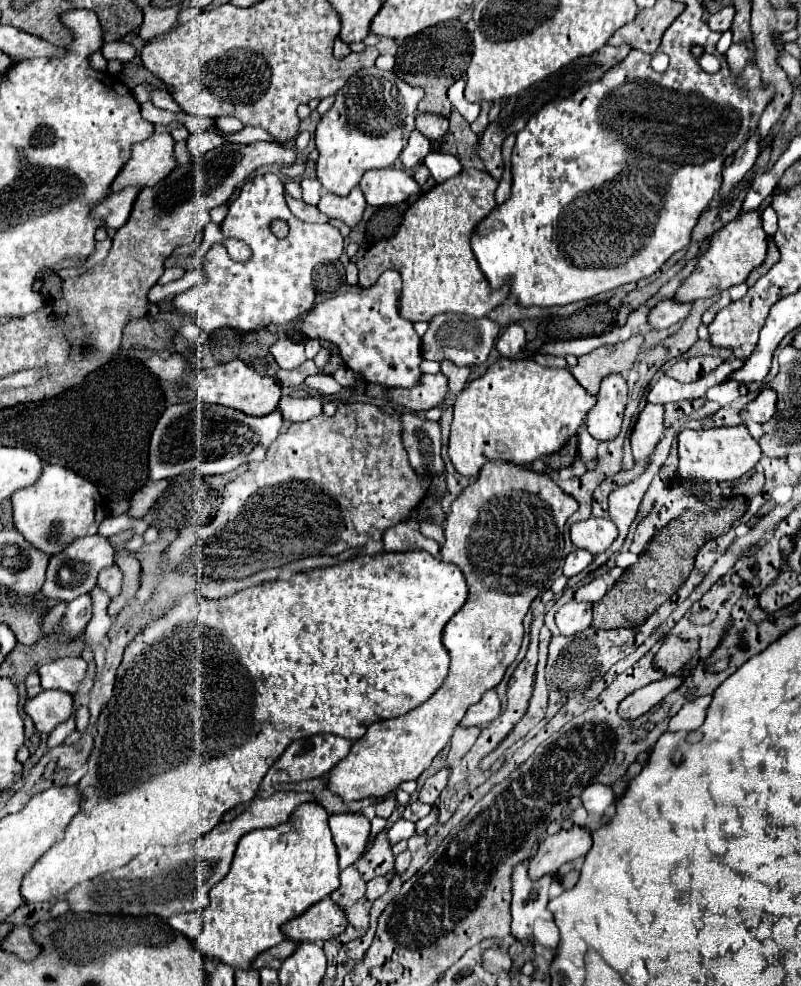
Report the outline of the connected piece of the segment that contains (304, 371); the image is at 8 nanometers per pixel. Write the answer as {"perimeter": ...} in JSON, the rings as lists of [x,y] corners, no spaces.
{"perimeter":[[[305,361],[300,367],[297,369],[293,369],[293,371],[277,371],[275,375],[273,375],[273,379],[281,385],[281,387],[297,387],[297,385],[301,385],[301,381],[307,377],[307,375],[311,375],[311,373],[317,373],[317,369],[315,369],[315,365],[313,365],[313,361]]]}

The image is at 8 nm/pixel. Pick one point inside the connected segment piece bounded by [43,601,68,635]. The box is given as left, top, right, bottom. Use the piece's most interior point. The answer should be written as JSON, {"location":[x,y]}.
{"location":[55,614]}

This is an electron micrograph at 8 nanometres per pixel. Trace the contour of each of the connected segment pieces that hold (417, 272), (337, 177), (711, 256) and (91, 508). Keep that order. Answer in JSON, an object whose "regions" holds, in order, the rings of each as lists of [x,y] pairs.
{"regions":[[[[463,169],[455,179],[447,179],[421,193],[405,211],[397,233],[371,245],[357,261],[359,285],[371,287],[383,271],[395,269],[403,277],[401,317],[413,323],[431,321],[441,313],[487,317],[489,311],[507,299],[507,291],[491,291],[485,275],[479,271],[469,239],[475,223],[497,205],[497,185],[485,171]]],[[[371,67],[371,69],[359,71],[359,75],[353,75],[343,85],[343,89],[337,91],[335,105],[321,117],[315,131],[315,147],[319,151],[315,173],[321,185],[335,195],[347,195],[353,187],[359,185],[359,179],[367,169],[391,167],[393,161],[403,151],[403,147],[407,145],[409,133],[415,129],[417,103],[421,99],[423,99],[423,89],[407,85],[405,81],[397,79],[391,71],[381,71],[377,67]]],[[[759,211],[743,213],[741,217],[727,223],[723,229],[719,229],[711,237],[709,247],[699,257],[697,267],[675,291],[675,299],[679,299],[679,303],[693,303],[697,299],[719,295],[721,291],[725,291],[737,283],[743,283],[747,279],[747,275],[763,263],[765,253],[767,253],[767,233],[761,227]]],[[[43,465],[43,475],[31,487],[23,487],[13,493],[13,521],[15,529],[23,533],[23,537],[41,551],[55,555],[61,553],[71,541],[95,535],[99,523],[105,515],[99,515],[101,495],[97,487],[79,477],[75,471],[65,469],[61,465]]]]}

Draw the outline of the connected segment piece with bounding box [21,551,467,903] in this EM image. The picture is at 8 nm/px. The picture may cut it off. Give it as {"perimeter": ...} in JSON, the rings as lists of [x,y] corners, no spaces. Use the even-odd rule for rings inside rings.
{"perimeter":[[[381,551],[375,555],[361,555],[355,559],[347,559],[343,565],[325,567],[311,575],[297,573],[289,581],[274,580],[276,579],[243,589],[223,601],[207,601],[195,595],[185,595],[169,613],[165,613],[161,619],[147,625],[125,649],[123,661],[117,669],[117,683],[115,683],[113,697],[97,721],[95,747],[87,761],[89,771],[77,785],[77,793],[81,797],[81,809],[67,825],[63,839],[57,841],[25,875],[21,885],[21,895],[27,903],[41,903],[41,901],[51,901],[53,897],[61,897],[81,881],[93,879],[105,871],[127,865],[131,859],[135,859],[141,851],[145,851],[151,845],[179,845],[209,833],[231,807],[239,803],[251,803],[255,799],[263,775],[295,739],[303,739],[317,733],[333,733],[333,735],[357,741],[367,733],[367,727],[371,723],[409,713],[411,709],[425,703],[441,687],[443,679],[449,673],[449,661],[451,661],[449,651],[443,645],[443,629],[449,623],[449,619],[465,605],[465,599],[467,599],[467,585],[459,567],[445,563],[429,555],[427,551],[407,551],[407,553]],[[75,833],[87,833],[87,855],[83,855],[87,859],[83,861],[71,859],[75,857],[73,855]]]}

